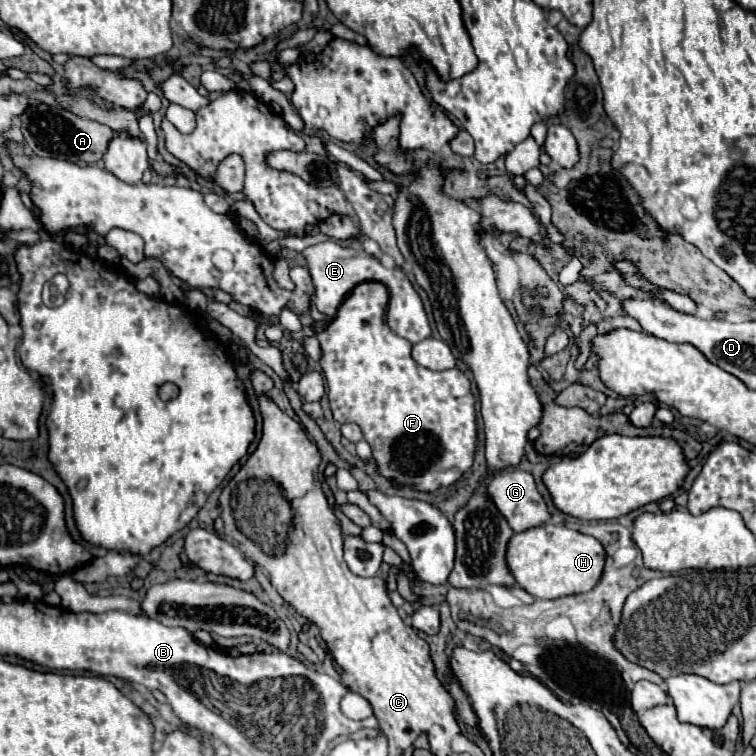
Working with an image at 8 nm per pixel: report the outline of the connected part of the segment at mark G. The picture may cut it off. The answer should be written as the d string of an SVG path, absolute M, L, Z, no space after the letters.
M508 469L504 473L498 473L490 485L488 485L488 495L490 499L496 503L498 511L506 517L506 521L510 523L510 527L520 533L520 531L526 531L526 529L532 529L532 527L540 527L544 525L546 521L550 521L550 511L548 511L548 505L544 501L544 497L538 493L536 489L536 481L530 473L526 471L520 471L520 469Z

